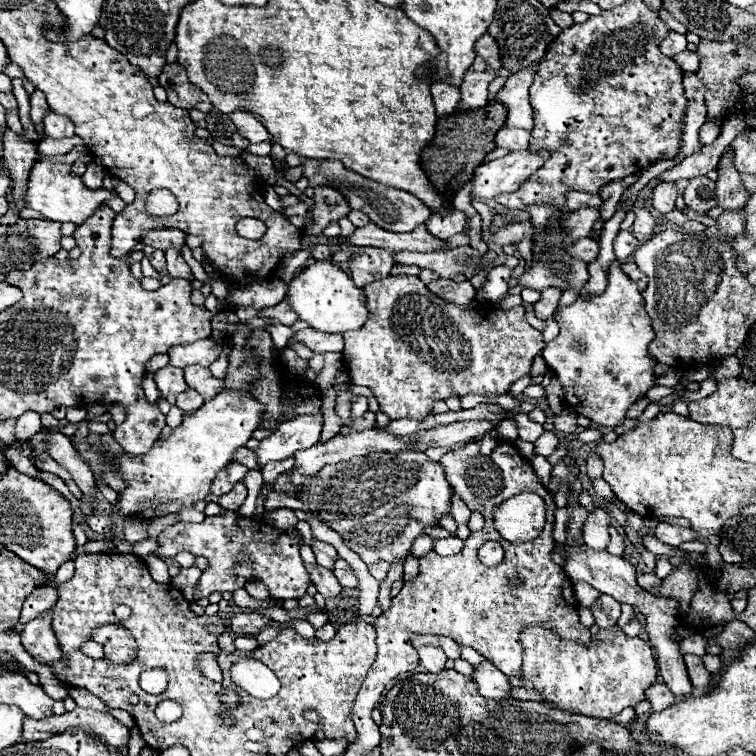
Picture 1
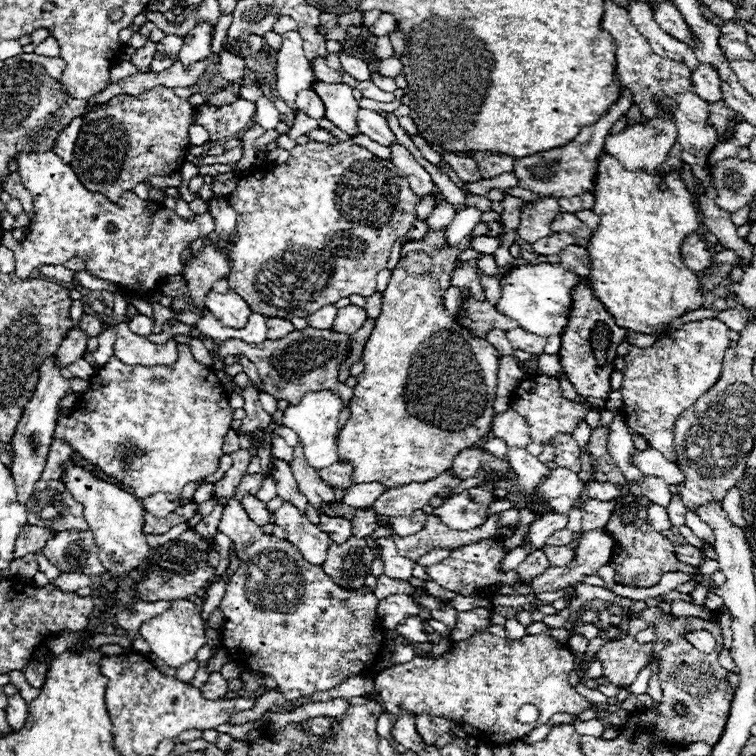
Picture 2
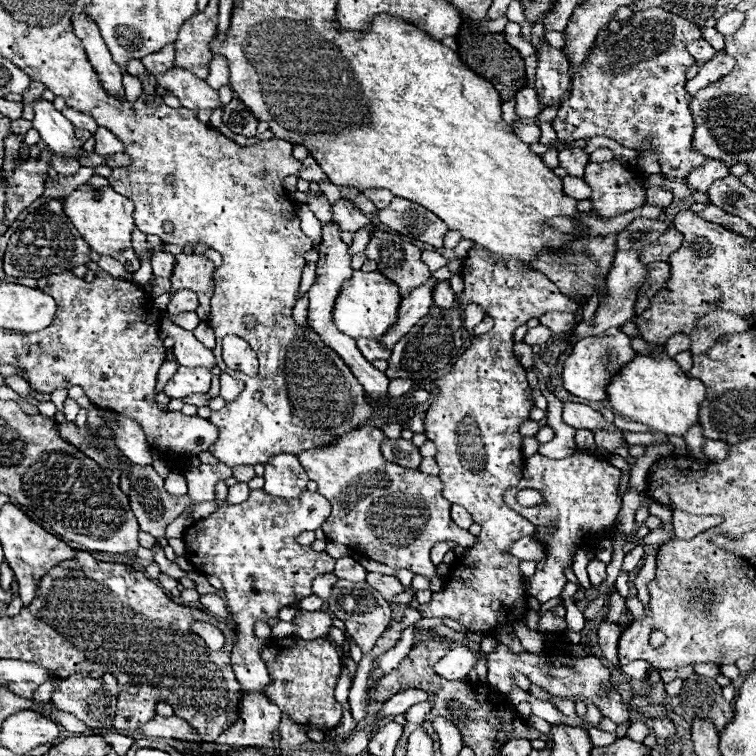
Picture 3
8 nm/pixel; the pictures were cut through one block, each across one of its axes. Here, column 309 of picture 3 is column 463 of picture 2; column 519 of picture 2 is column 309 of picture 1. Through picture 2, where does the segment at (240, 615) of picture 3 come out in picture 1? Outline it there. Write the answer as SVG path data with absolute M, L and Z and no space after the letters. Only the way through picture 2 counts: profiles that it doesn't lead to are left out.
M236 510L220 514L220 516L206 516L204 522L200 522L200 524L176 522L158 536L158 544L160 544L160 548L156 550L156 556L160 556L160 558L174 558L178 552L188 550L188 552L192 552L196 556L204 556L208 560L208 568L202 572L198 588L196 588L196 598L208 598L212 592L234 592L252 580L260 580L262 584L266 584L270 598L274 598L274 600L300 598L306 592L306 588L310 586L310 576L306 574L306 568L300 558L298 538L290 536L288 532L284 532L280 528L270 526L264 518L240 516Z

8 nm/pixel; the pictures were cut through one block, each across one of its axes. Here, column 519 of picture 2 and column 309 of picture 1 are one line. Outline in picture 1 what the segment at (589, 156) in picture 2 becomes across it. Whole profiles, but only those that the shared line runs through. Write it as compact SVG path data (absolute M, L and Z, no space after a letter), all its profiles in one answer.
M308 158L302 164L304 164L304 176L310 182L310 188L316 188L316 186L334 186L334 188L338 188L348 198L348 202L354 210L362 210L364 214L370 216L370 220L376 226L380 226L388 232L412 232L414 228L424 224L432 214L432 210L424 202L414 198L412 194L406 194L404 190L394 190L390 186L382 186L378 182L370 182L368 178L362 178L362 176L346 170L342 166L342 162Z

